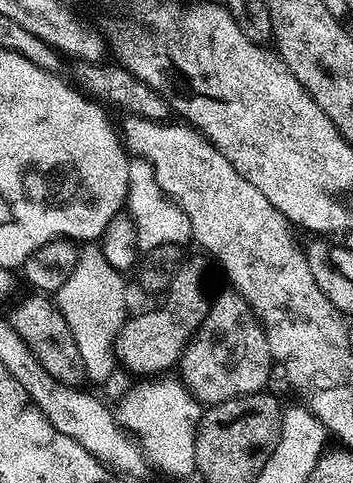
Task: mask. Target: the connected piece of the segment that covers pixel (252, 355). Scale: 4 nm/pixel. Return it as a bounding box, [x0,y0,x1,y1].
[179,287,269,406]

